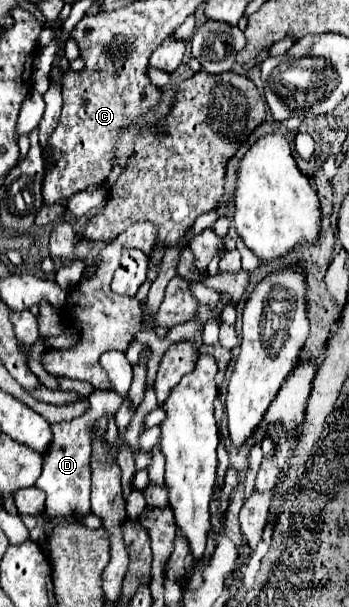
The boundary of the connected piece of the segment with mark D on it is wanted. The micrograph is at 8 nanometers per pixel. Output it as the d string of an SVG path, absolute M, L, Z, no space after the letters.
M94 390L94 394L88 398L90 408L70 420L70 422L58 422L52 424L54 440L50 444L48 454L44 456L42 476L36 480L36 486L46 492L46 514L50 518L54 516L86 516L90 514L90 454L92 454L92 440L90 440L90 424L94 424L100 416L112 416L124 402L122 396L116 392L102 392Z

